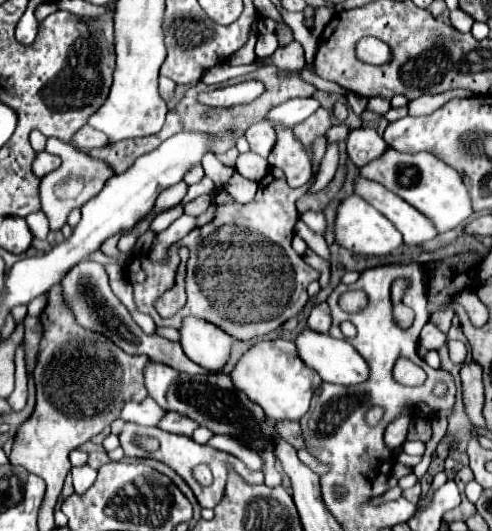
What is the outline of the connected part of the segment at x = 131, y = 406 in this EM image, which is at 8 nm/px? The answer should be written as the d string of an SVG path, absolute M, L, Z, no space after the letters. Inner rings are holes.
M145 399L141 403L135 403L135 401L129 401L121 415L121 419L129 419L133 423L139 423L139 425L149 425L149 427L157 427L159 421L165 417L165 411L153 401L153 399Z

